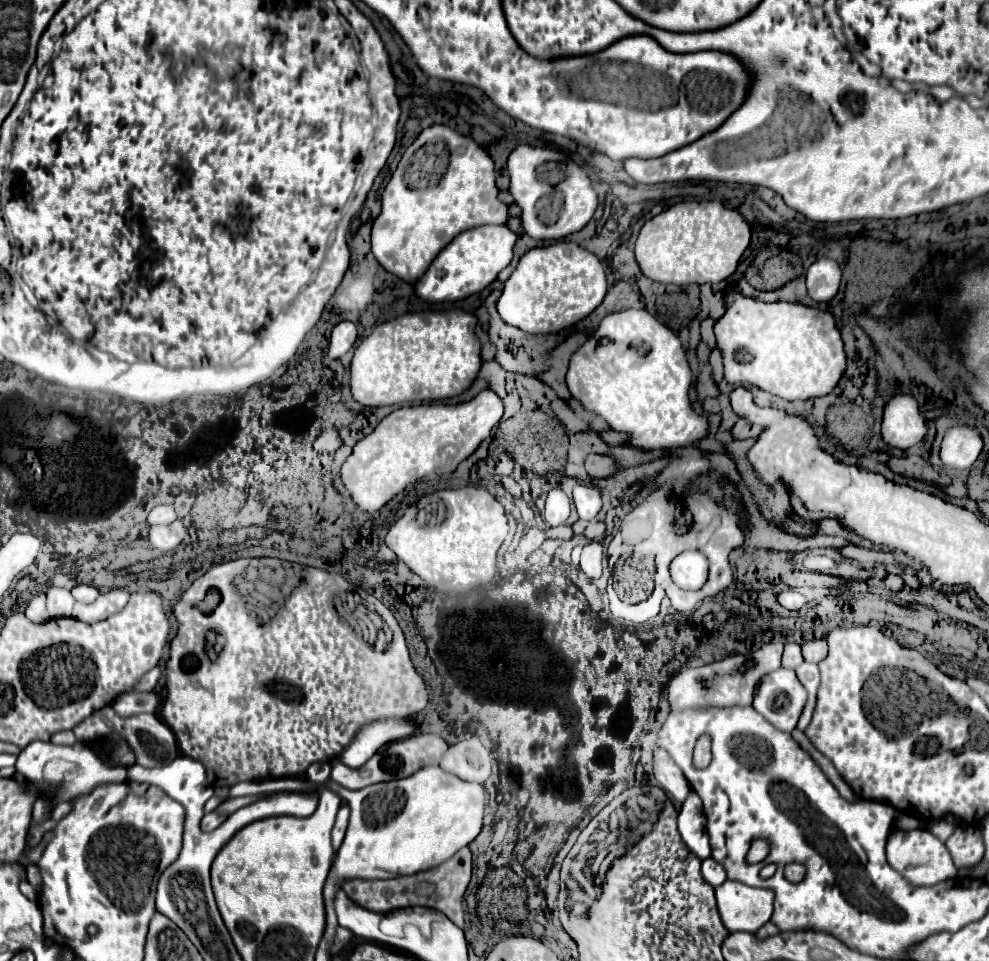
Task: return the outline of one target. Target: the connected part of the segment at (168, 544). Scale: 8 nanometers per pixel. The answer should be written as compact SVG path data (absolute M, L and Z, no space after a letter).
M180 520L172 522L170 526L150 526L150 542L154 548L172 552L178 548L178 544L184 540L186 530Z

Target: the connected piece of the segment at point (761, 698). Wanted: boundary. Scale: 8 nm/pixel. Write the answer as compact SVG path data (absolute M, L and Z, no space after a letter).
M778 668L760 680L754 696L754 708L782 732L792 732L806 706L806 688L802 688L794 670Z

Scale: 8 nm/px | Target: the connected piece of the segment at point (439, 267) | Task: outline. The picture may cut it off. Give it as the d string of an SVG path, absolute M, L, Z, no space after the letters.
M476 226L458 234L428 266L424 276L414 284L414 290L420 298L428 302L460 300L470 294L484 290L490 282L496 280L498 272L512 262L512 248L518 236L508 226Z

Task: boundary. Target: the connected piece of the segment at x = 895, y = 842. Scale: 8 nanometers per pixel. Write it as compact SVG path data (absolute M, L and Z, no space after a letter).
M928 830L892 832L886 842L886 858L888 864L898 874L902 874L912 886L934 886L940 884L942 880L950 880L958 876L958 868L954 866L946 846Z

